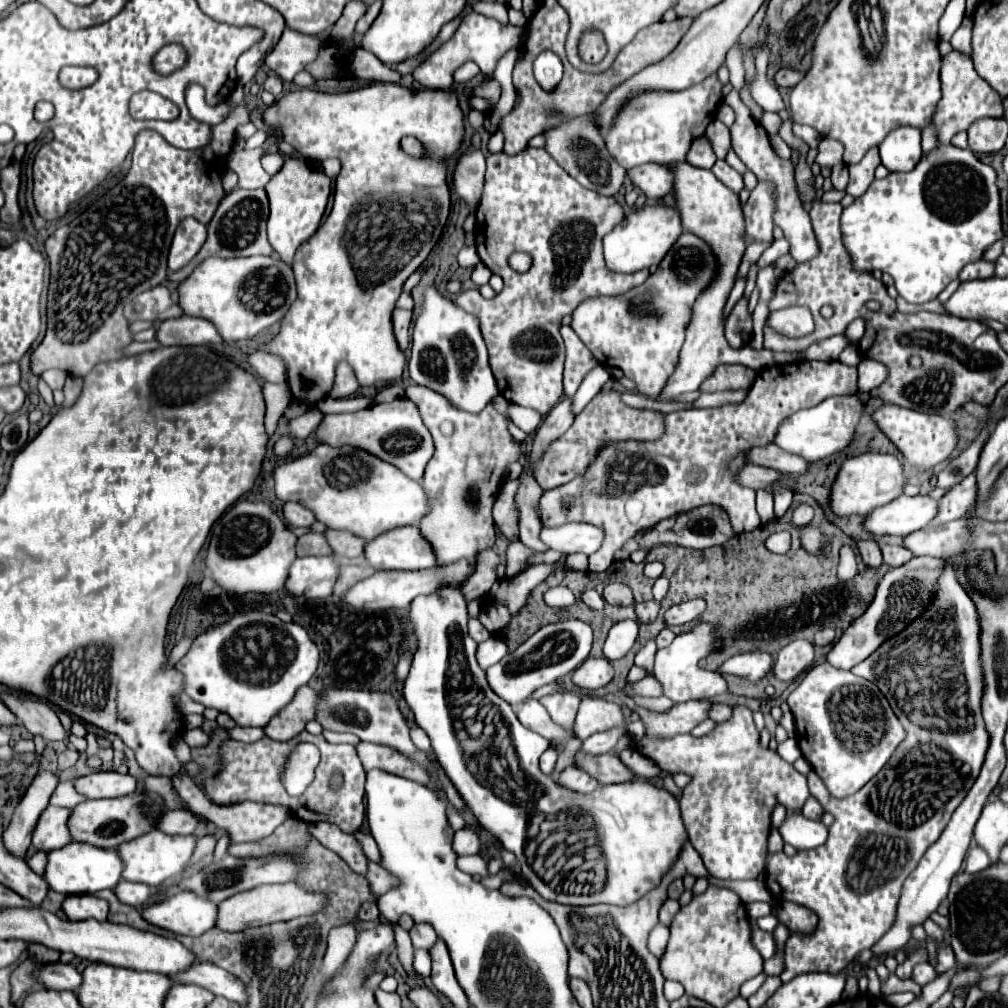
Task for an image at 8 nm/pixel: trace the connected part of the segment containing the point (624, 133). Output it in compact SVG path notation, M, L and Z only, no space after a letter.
M716 76L706 78L702 84L680 92L646 92L630 100L618 118L614 128L604 136L610 156L622 164L624 170L636 168L640 164L678 164L686 162L686 154L694 138L704 136L706 126L714 120L720 106L722 84Z

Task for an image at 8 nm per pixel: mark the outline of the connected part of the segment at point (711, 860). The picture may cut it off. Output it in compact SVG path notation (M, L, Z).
M738 706L738 714L734 714L728 722L718 724L714 732L702 738L694 738L692 734L678 734L672 738L652 738L644 736L638 744L638 750L654 760L666 772L684 772L692 776L692 784L682 790L680 808L682 820L688 830L688 838L692 846L698 850L706 870L712 878L718 880L756 880L764 872L764 856L766 856L766 840L770 832L770 814L776 804L786 806L788 810L800 810L808 800L808 782L806 776L794 770L792 764L784 762L776 752L768 748L760 748L760 736L752 720L752 712L746 706Z

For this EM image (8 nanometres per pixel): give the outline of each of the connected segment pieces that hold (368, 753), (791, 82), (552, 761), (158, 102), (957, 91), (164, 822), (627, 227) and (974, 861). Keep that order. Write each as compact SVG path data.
M360 742L356 746L356 750L358 750L358 756L360 756L362 766L364 766L366 772L378 768L378 770L384 770L384 772L390 772L390 774L396 774L396 776L404 776L404 778L428 784L432 790L436 788L434 784L430 784L428 774L420 766L412 764L410 760L400 756L400 752L396 752L396 750L388 748L388 746Z
M782 68L782 70L778 70L778 72L776 72L774 80L776 80L776 84L778 84L778 86L782 86L782 88L792 88L792 86L796 86L804 76L806 76L806 70Z
M550 746L550 748L540 756L540 770L542 770L544 774L552 774L552 772L554 772L554 766L556 766L556 758L558 758L558 750Z
M138 92L130 100L130 116L136 120L172 121L178 115L178 107L156 92Z
M950 52L948 56L942 58L942 70L940 70L940 80L942 80L942 100L936 106L936 112L932 116L932 126L936 128L936 138L938 144L950 144L952 136L960 130L968 130L974 120L980 118L1000 118L1004 114L1000 96L994 92L974 70L972 60L960 52Z
M174 808L174 810L166 810L162 820L158 820L158 830L166 834L192 834L198 824L200 822L192 812Z
M644 206L636 212L630 212L612 232L604 236L604 260L612 272L632 274L642 268L660 264L664 254L676 242L682 232L680 214L668 206Z
M972 844L972 848L966 854L966 870L980 872L988 866L990 866L990 856L986 856L986 852L982 852L982 848L978 848L978 844Z

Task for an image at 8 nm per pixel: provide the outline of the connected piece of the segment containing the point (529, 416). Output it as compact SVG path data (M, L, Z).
M516 406L514 410L508 410L508 416L510 416L510 420L516 424L516 426L520 426L524 432L528 432L528 434L532 434L536 428L538 428L538 424L540 424L540 416L532 410L532 408L522 408L522 406Z

